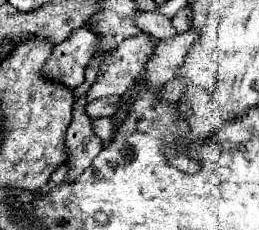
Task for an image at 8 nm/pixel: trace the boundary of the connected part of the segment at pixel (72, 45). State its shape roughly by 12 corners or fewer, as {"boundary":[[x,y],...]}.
{"boundary":[[82,26],[56,44],[44,72],[68,90],[84,82],[98,36]]}

